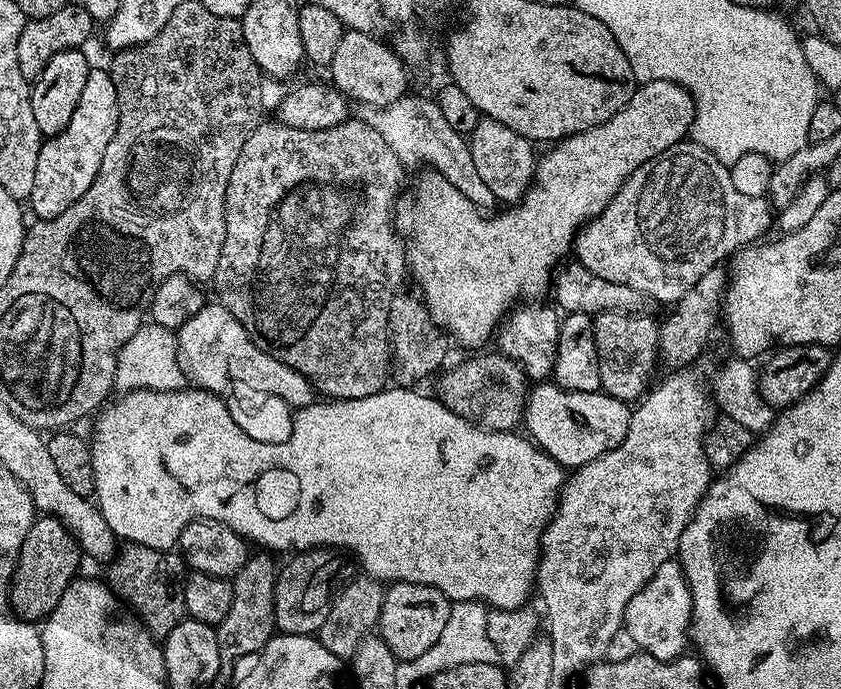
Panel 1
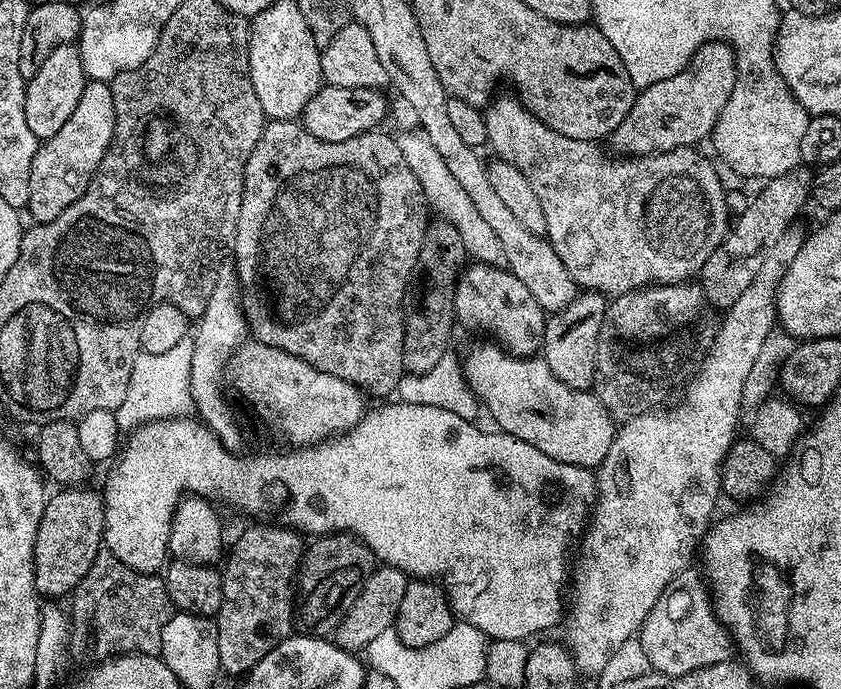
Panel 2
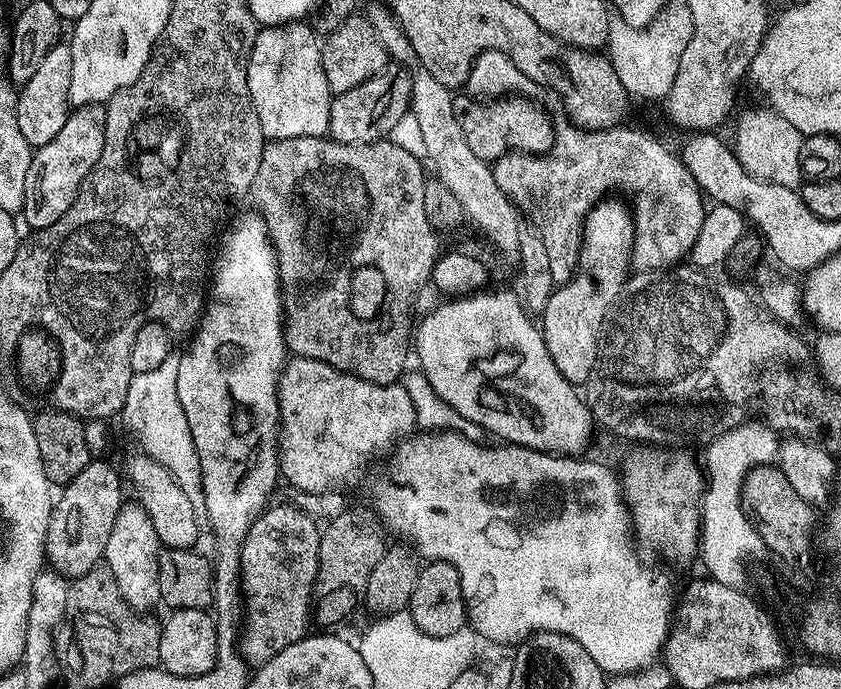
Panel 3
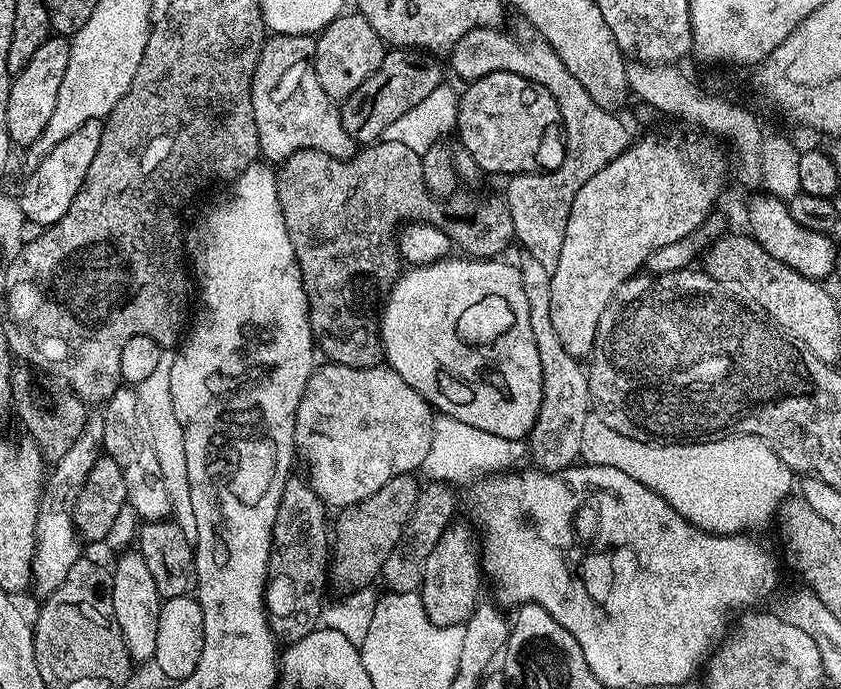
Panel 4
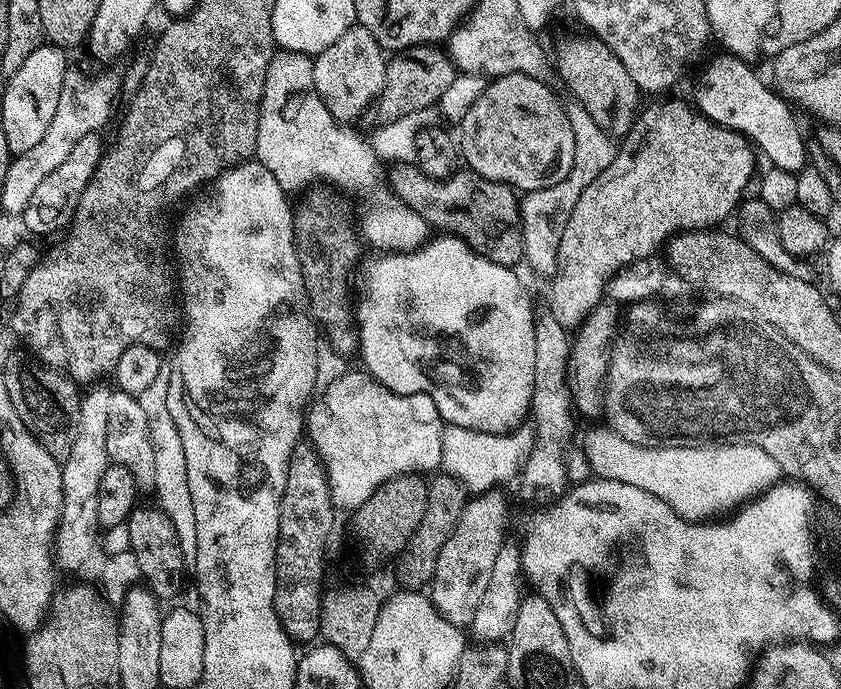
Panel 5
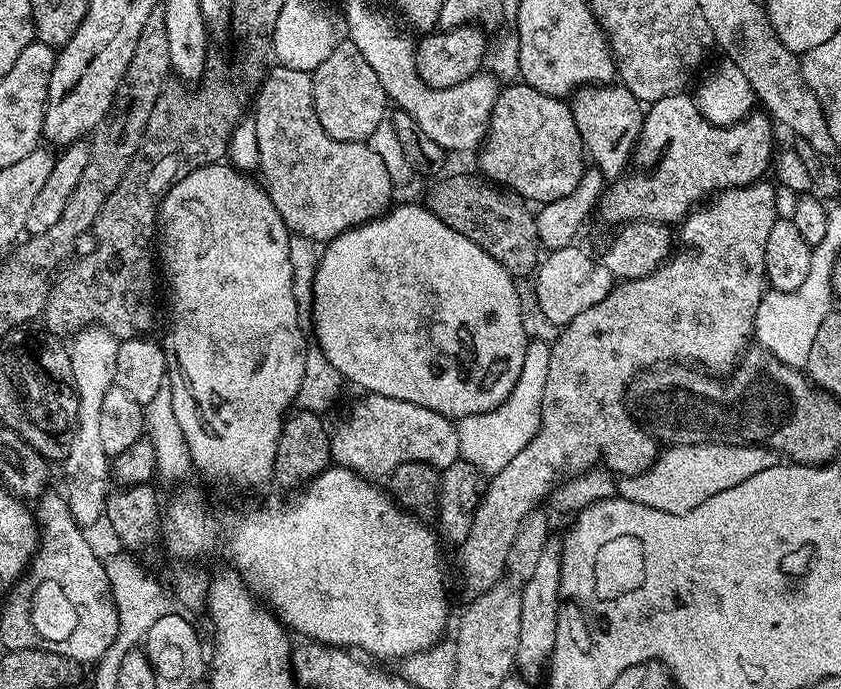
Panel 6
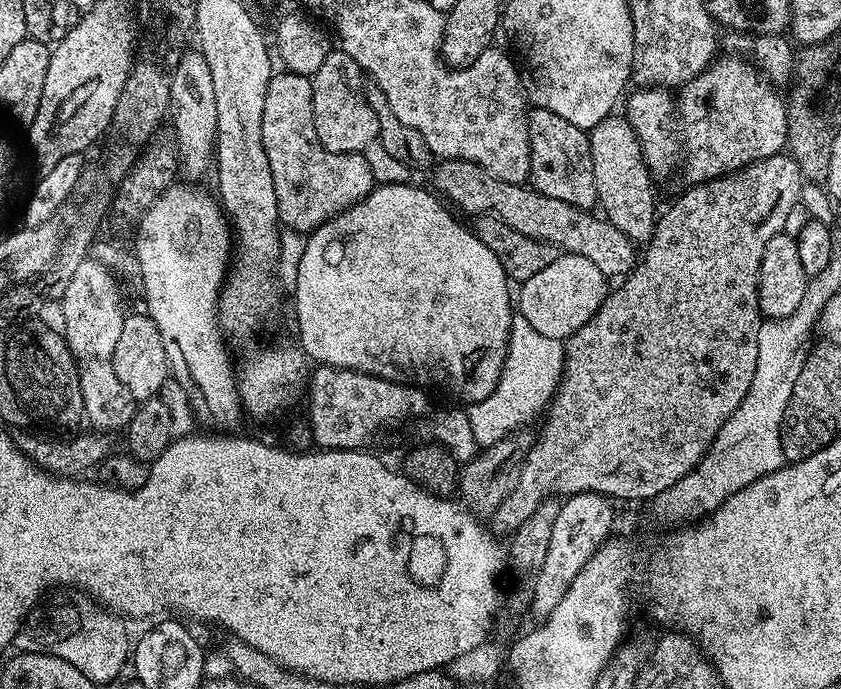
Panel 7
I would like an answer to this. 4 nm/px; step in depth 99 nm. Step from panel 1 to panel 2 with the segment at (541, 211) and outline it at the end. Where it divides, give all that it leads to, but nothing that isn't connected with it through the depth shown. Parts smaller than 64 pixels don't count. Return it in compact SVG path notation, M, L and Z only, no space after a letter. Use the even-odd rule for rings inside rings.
M710 40L693 54L681 72L643 85L637 91L630 114L613 130L610 143L617 153L628 156L652 156L656 152L699 145L699 140L711 137L735 81L736 53L731 44Z

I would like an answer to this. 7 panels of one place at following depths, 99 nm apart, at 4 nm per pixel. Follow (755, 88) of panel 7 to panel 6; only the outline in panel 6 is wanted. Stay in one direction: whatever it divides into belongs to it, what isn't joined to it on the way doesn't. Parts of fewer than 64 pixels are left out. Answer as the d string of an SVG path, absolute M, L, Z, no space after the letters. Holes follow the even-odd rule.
M675 94L651 101L647 105L635 155L640 156L641 172L629 171L613 179L605 187L598 205L598 216L609 220L612 226L620 226L634 220L654 220L658 224L675 225L683 221L689 212L703 205L709 198L727 192L730 188L741 188L765 179L764 171L773 167L772 128L774 121L763 111L756 110L741 123L720 127L712 125L699 112L691 95Z

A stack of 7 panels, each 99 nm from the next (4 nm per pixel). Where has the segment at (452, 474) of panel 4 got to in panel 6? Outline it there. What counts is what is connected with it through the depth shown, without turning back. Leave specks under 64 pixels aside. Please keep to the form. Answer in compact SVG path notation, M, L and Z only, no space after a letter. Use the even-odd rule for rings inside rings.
M529 339L526 358L522 362L522 374L518 374L518 382L506 398L489 412L479 412L473 416L462 418L456 424L461 457L470 462L482 474L491 474L502 470L513 458L538 434L542 418L542 390L546 390L546 374L550 374L550 344L546 339Z

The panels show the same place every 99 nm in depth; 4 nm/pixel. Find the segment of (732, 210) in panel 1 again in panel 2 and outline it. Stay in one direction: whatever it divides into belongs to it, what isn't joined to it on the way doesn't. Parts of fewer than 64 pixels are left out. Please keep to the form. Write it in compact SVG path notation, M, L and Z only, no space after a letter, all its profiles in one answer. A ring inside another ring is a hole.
M498 96L483 109L488 144L499 159L522 170L530 190L538 194L542 214L546 214L546 239L558 258L562 258L562 266L583 289L615 298L654 284L683 284L699 273L728 235L730 209L726 187L716 173L717 165L696 152L700 150L689 146L652 156L607 156L591 140L566 138L566 134L550 130L519 99Z

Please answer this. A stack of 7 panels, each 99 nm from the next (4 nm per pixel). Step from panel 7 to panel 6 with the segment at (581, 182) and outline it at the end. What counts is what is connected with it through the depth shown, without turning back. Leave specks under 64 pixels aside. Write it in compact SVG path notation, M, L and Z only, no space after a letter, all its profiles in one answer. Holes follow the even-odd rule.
M508 82L501 87L490 114L488 132L478 149L479 156L479 171L489 181L511 190L525 201L536 200L537 205L566 198L578 186L586 167L584 143L578 134L571 107L561 97L542 94L542 90L534 90L534 86L523 82Z

